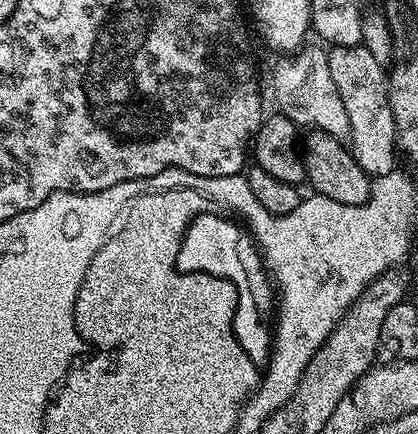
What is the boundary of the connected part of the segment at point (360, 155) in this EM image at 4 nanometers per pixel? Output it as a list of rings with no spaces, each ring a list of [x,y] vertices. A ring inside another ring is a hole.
[[[361,43],[353,47],[336,45],[328,52],[327,58],[329,71],[333,71],[333,83],[337,83],[337,91],[341,91],[345,111],[349,114],[351,154],[372,179],[396,172],[397,142],[395,120],[391,110],[388,70],[381,63],[377,63],[376,59],[373,59],[372,52]]]

